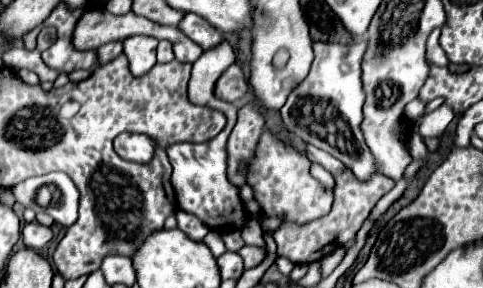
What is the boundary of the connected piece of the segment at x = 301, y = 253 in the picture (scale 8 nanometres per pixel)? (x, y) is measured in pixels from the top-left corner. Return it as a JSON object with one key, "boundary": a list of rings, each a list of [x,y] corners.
{"boundary":[[[308,144],[308,154],[310,160],[322,164],[336,180],[334,186],[334,204],[332,210],[312,222],[306,224],[296,224],[296,222],[284,222],[276,232],[274,232],[274,240],[278,244],[278,256],[286,256],[290,258],[294,264],[310,264],[322,258],[322,254],[328,254],[340,246],[344,246],[348,240],[352,240],[356,236],[356,232],[360,230],[360,226],[364,224],[364,220],[368,218],[370,210],[376,206],[376,202],[394,188],[394,182],[390,178],[386,178],[384,174],[376,174],[374,178],[370,178],[370,182],[358,182],[354,178],[354,174],[350,174],[350,170],[346,166],[342,166],[342,162],[338,162],[338,158],[326,154],[324,150],[318,150],[314,146]]]}

